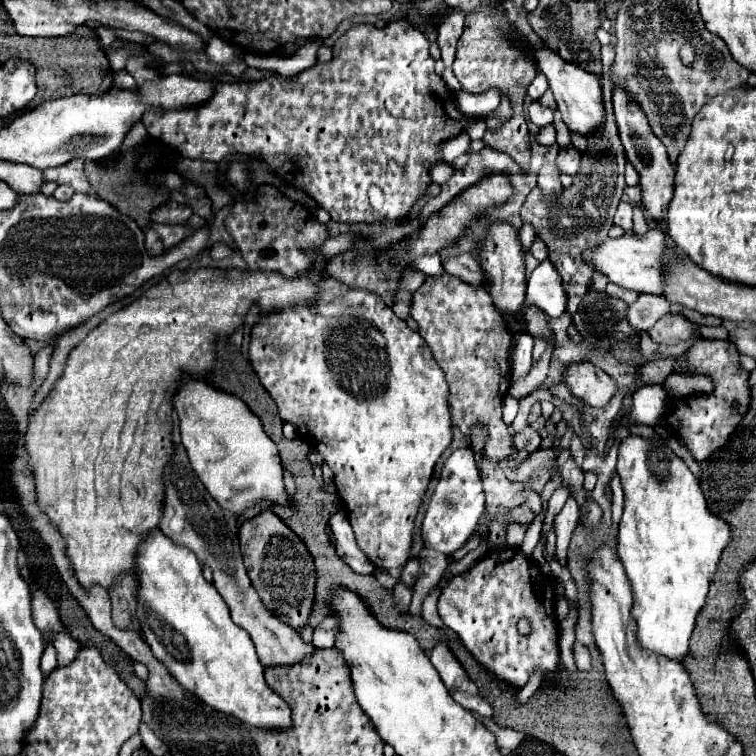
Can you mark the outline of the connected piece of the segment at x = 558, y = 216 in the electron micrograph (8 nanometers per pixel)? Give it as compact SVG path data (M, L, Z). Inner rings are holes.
M603 45L601 47L601 61L603 61L603 77L601 77L601 85L603 85L603 101L605 101L605 109L607 109L607 123L603 125L601 135L597 135L593 141L589 141L589 153L599 153L599 155L607 155L613 157L615 161L611 161L609 165L597 165L601 161L595 161L595 165L583 165L581 171L575 175L575 181L569 189L563 191L563 195L559 197L545 197L539 187L535 187L523 207L521 207L521 219L523 223L533 225L535 233L545 241L547 249L549 249L549 257L581 257L581 249L589 249L589 245L597 245L597 241L605 241L605 237L609 237L609 229L613 227L613 215L615 209L621 201L623 189L625 189L625 179L623 179L623 171L625 171L625 149L619 141L619 133L617 133L617 125L613 119L613 107L611 107L611 93L613 93L613 85L609 79L609 67L613 65L615 59L615 47L613 45Z

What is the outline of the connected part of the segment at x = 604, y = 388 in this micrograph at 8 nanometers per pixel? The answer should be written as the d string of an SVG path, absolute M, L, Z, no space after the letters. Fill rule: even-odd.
M571 363L561 373L561 383L591 407L603 407L615 393L615 383L593 363Z

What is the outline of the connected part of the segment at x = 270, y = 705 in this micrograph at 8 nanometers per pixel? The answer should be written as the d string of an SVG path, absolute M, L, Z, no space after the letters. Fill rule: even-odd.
M159 529L149 535L149 539L141 545L139 553L141 555L137 555L135 569L135 577L141 585L137 617L141 621L145 641L149 643L155 657L169 669L169 673L173 673L173 679L181 681L183 689L199 697L205 705L213 707L219 713L233 715L249 727L273 733L289 731L293 719L287 701L281 699L281 695L277 695L273 689L269 689L263 675L263 665L259 663L251 637L241 627L233 625L229 607L219 597L217 589L203 579L197 557L189 549L173 545L167 537L163 537Z

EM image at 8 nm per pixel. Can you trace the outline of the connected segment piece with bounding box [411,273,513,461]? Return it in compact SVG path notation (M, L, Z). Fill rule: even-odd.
M449 273L441 277L427 277L427 281L413 295L411 317L419 323L421 337L431 347L439 367L445 371L451 391L449 405L453 425L469 437L469 427L483 423L489 429L485 453L493 461L507 457L511 439L501 419L501 403L511 385L507 357L513 335L501 321L489 291L483 287L471 287Z

